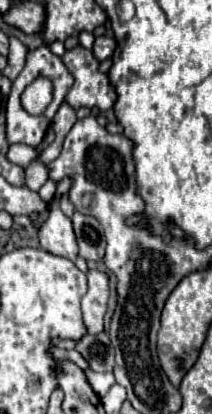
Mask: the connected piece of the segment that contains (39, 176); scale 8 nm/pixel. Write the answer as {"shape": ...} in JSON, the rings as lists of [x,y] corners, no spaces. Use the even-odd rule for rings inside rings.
{"shape":[[[38,160],[26,168],[26,186],[30,190],[40,190],[40,186],[48,180],[48,168]]]}

